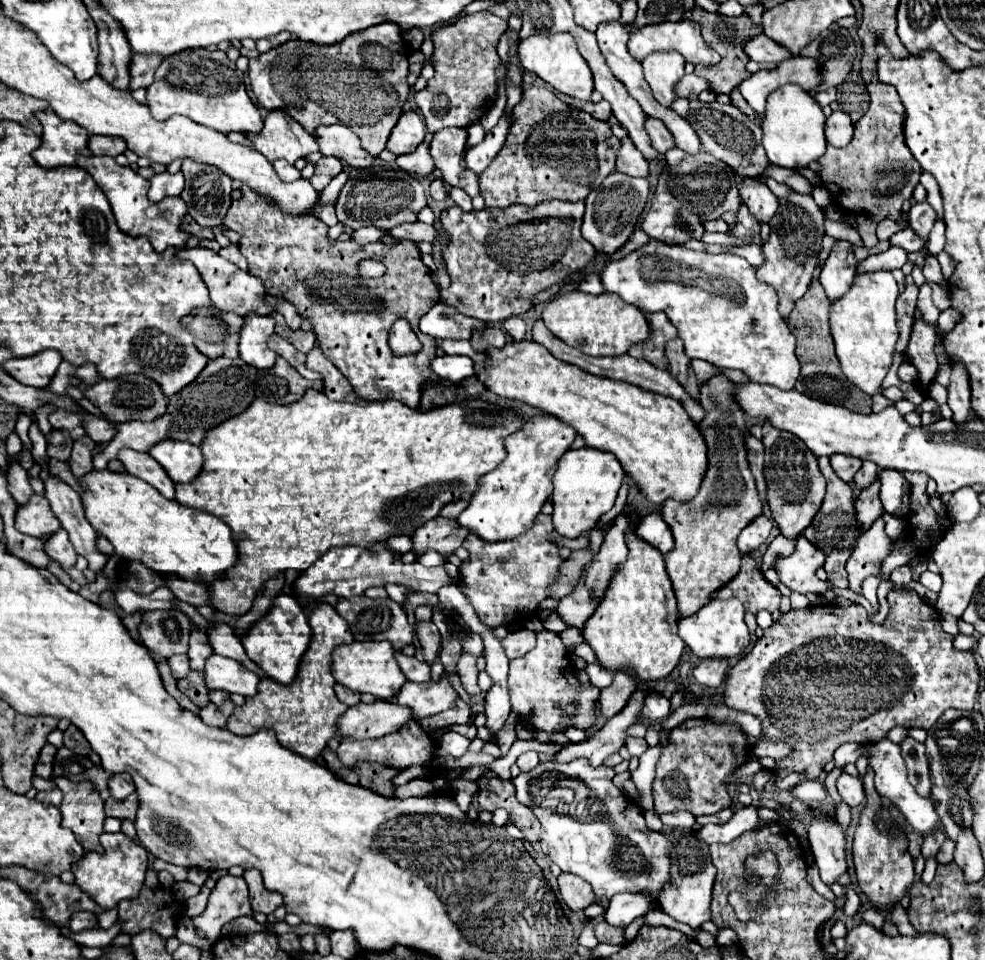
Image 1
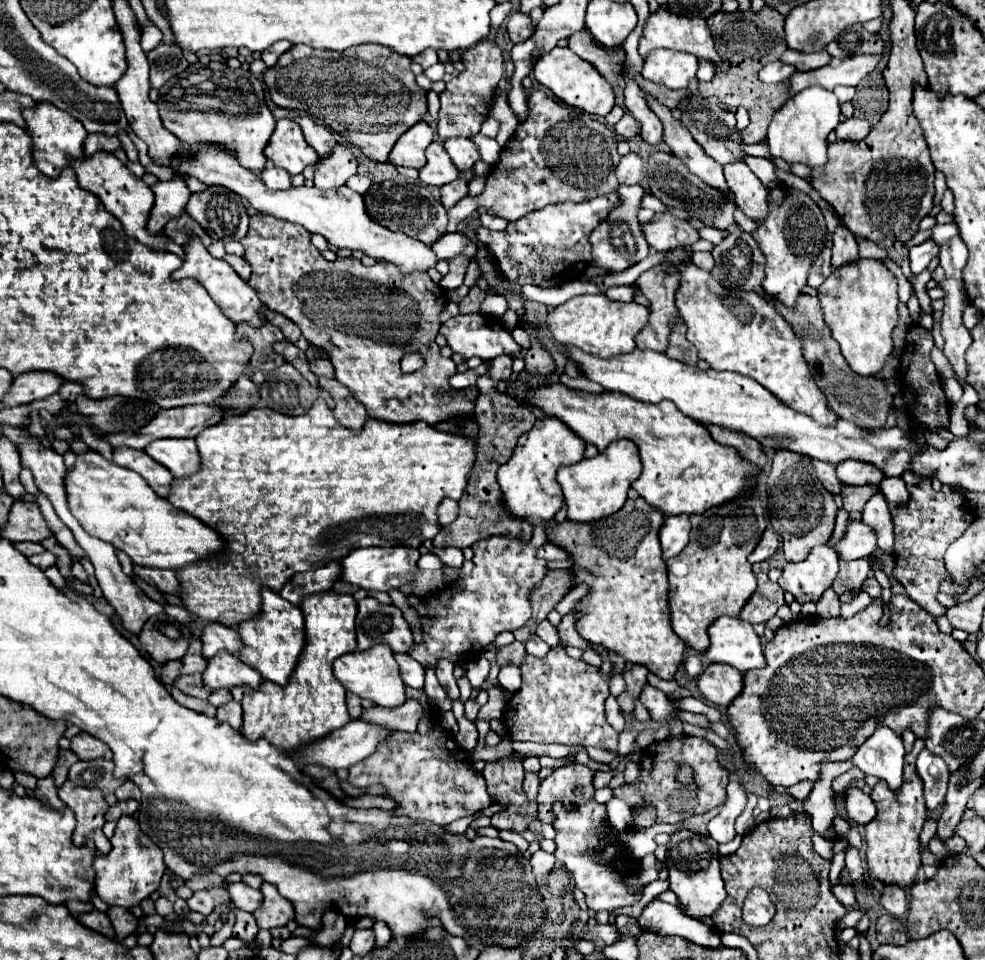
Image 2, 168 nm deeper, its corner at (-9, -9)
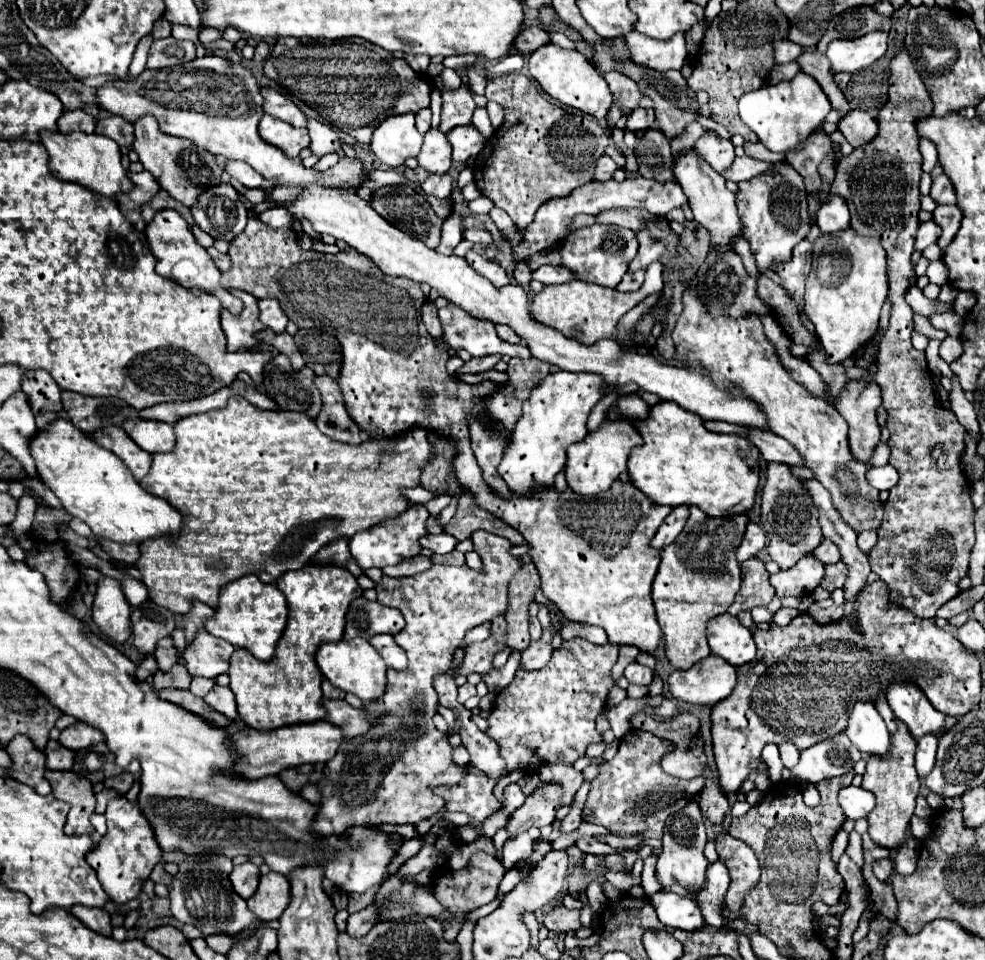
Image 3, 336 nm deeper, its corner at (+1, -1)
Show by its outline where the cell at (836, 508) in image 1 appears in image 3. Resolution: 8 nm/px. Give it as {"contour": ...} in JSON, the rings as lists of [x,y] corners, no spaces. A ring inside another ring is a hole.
{"contour":[[[748,430],[748,434],[750,434],[750,442],[762,452],[764,460],[784,462],[788,466],[806,466],[804,458],[788,440],[764,430]]]}

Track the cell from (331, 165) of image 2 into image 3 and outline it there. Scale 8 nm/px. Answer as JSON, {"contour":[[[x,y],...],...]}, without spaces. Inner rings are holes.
{"contour":[[[308,118],[308,122],[310,122],[308,132],[310,132],[310,138],[312,138],[310,150],[312,150],[314,156],[322,158],[330,152],[340,152],[342,150],[342,144],[338,144],[336,132],[328,124],[322,124],[322,122],[312,120],[312,118]]]}

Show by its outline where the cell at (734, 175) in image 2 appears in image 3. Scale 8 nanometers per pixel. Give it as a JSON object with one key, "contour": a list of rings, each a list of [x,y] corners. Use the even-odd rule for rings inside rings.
{"contour":[[[706,132],[706,134],[694,144],[694,148],[708,160],[708,164],[710,164],[718,174],[724,174],[724,172],[732,166],[734,158],[736,158],[732,142],[718,138],[716,132]]]}

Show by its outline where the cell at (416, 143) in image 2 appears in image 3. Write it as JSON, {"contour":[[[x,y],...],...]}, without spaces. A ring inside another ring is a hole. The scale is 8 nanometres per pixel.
{"contour":[[[414,114],[386,118],[372,136],[372,152],[386,166],[400,166],[406,158],[418,156],[424,136],[416,130]]]}

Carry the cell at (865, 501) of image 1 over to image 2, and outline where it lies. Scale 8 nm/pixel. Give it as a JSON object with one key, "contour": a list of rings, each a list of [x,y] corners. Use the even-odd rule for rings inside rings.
{"contour":[[[850,522],[848,530],[844,532],[844,538],[832,546],[840,560],[858,560],[868,558],[868,554],[876,548],[876,534],[870,526],[860,522]]]}

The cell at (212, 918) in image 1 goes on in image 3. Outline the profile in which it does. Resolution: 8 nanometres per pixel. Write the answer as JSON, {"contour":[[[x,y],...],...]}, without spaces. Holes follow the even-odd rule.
{"contour":[[[246,862],[242,866],[234,866],[234,870],[230,874],[230,882],[232,882],[234,892],[238,896],[242,896],[244,900],[248,900],[256,892],[258,878],[260,878],[258,866],[252,864],[252,862]]]}

